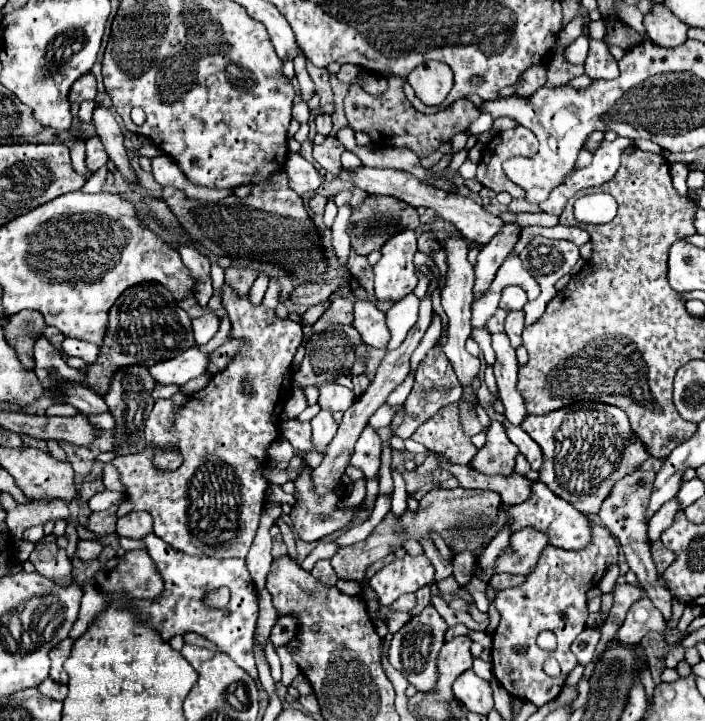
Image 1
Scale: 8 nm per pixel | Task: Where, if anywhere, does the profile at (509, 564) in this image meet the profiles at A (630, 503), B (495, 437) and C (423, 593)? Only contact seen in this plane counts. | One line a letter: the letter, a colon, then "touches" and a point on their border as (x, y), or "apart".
A: apart
B: apart
C: apart

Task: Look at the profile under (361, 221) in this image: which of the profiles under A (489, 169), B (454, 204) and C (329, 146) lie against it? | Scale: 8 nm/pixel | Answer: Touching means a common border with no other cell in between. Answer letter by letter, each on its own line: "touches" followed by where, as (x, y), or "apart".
A: apart
B: touches (395, 197)
C: apart

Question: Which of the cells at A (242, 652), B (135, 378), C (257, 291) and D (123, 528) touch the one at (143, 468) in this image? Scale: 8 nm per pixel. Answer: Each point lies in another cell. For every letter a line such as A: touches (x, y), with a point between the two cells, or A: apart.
A: touches (193, 555)
B: touches (142, 433)
C: touches (251, 303)
D: touches (148, 513)

